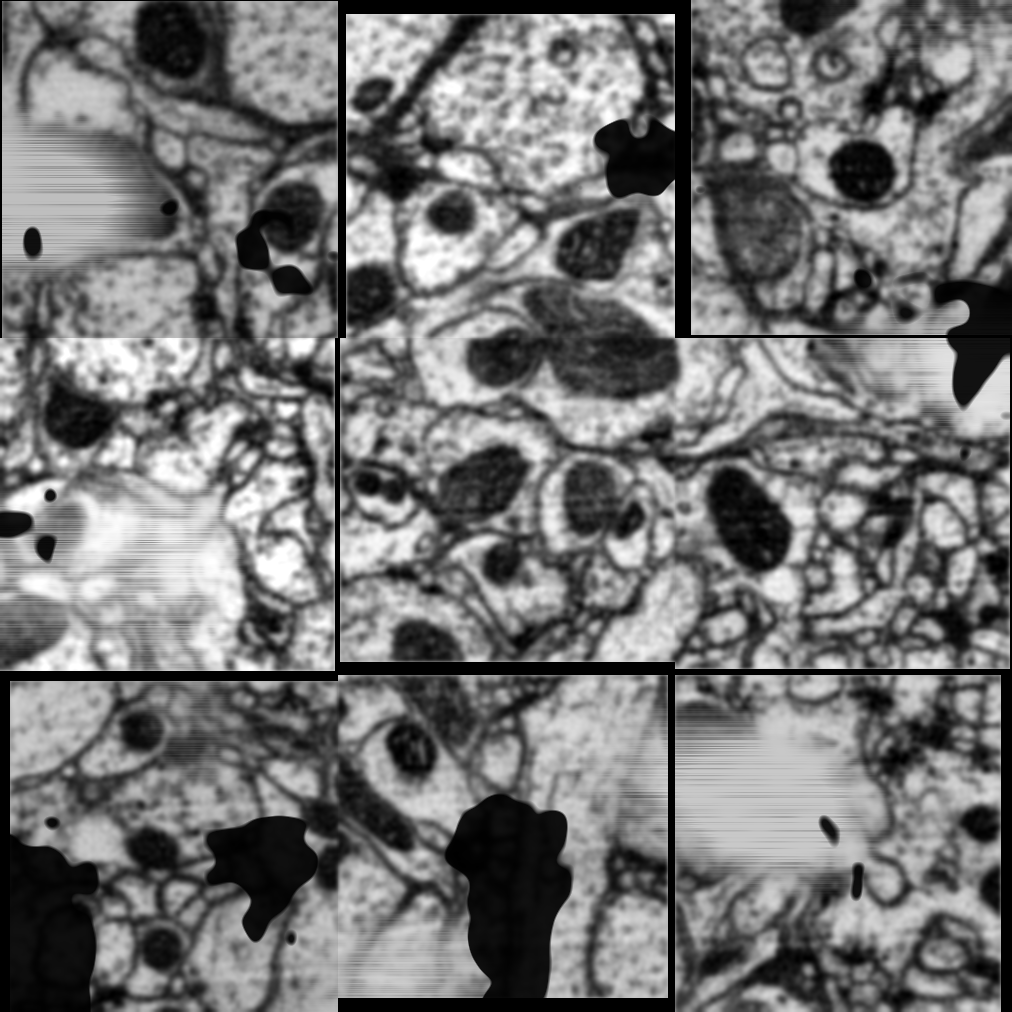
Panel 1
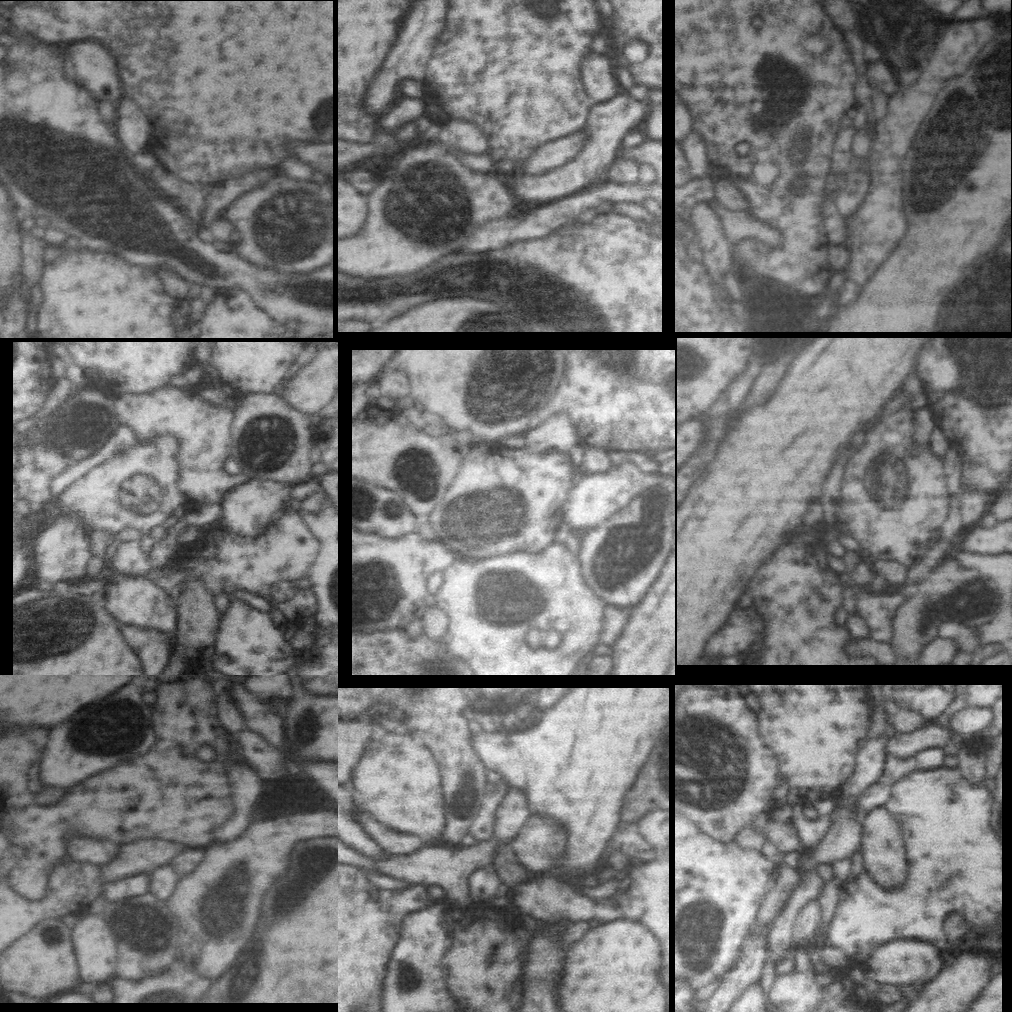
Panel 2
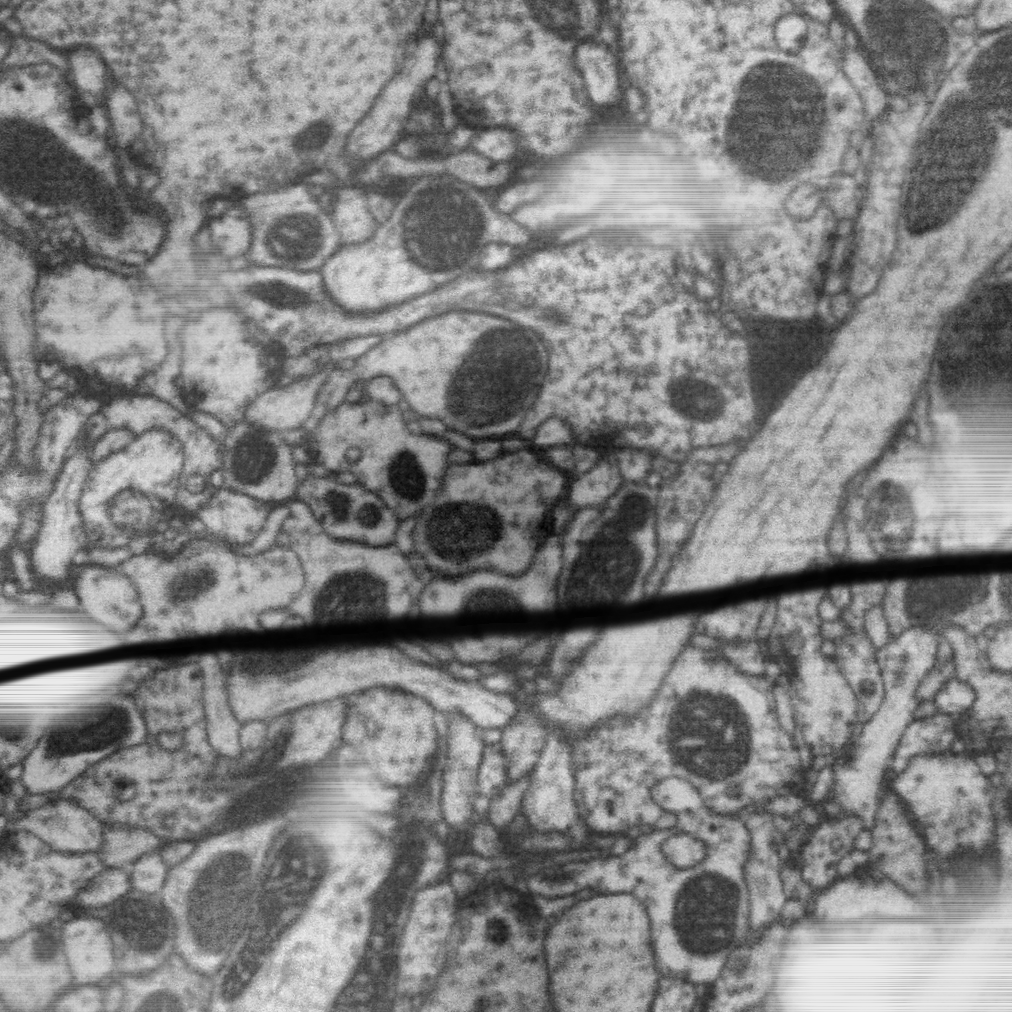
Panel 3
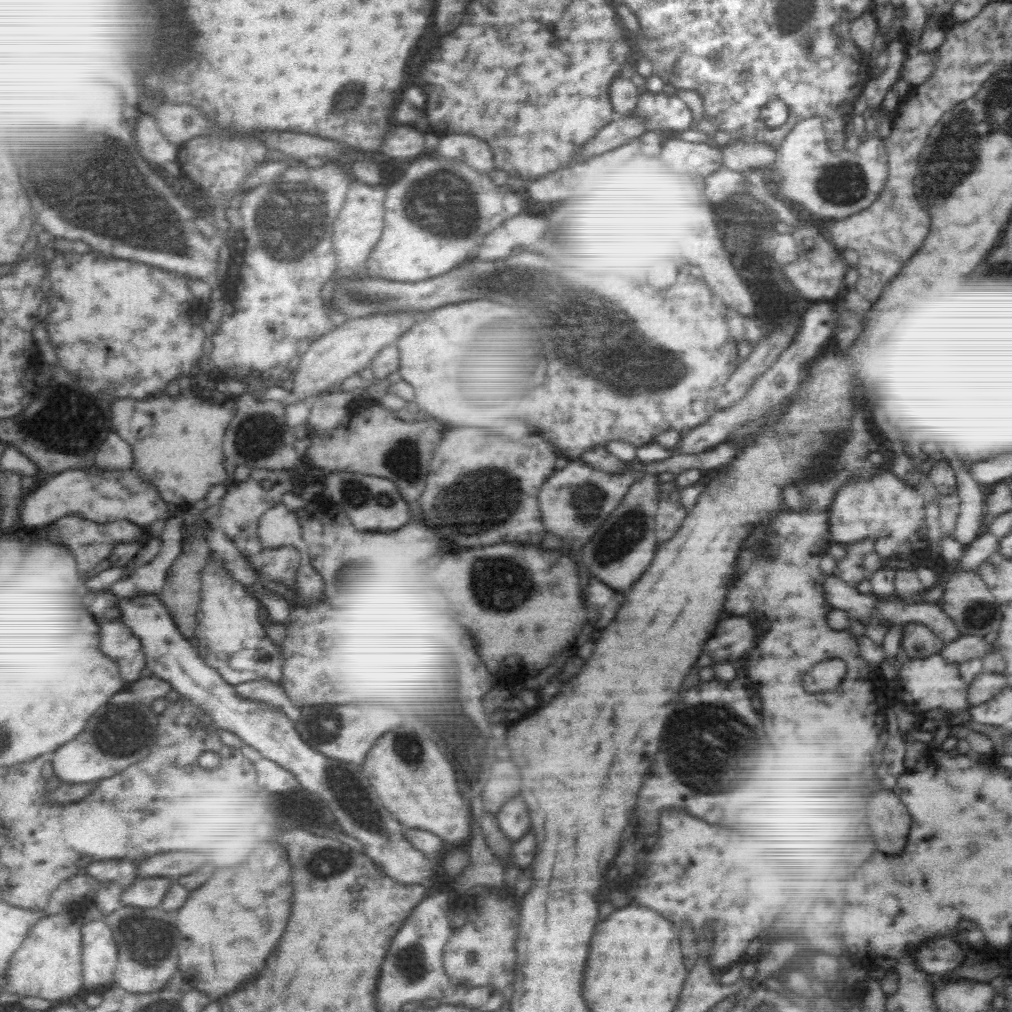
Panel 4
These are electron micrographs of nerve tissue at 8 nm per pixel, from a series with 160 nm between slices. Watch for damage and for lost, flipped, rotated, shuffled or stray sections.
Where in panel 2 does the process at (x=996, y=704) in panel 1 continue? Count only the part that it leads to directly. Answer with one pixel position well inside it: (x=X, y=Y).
(x=972, y=720)

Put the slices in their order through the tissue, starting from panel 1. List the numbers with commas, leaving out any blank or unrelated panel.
1, 4, 2, 3

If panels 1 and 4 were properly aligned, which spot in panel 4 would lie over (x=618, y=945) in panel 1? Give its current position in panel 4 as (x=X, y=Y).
(x=625, y=960)

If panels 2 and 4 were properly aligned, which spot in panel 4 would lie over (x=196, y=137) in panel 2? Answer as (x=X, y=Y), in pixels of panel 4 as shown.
(x=201, y=137)

